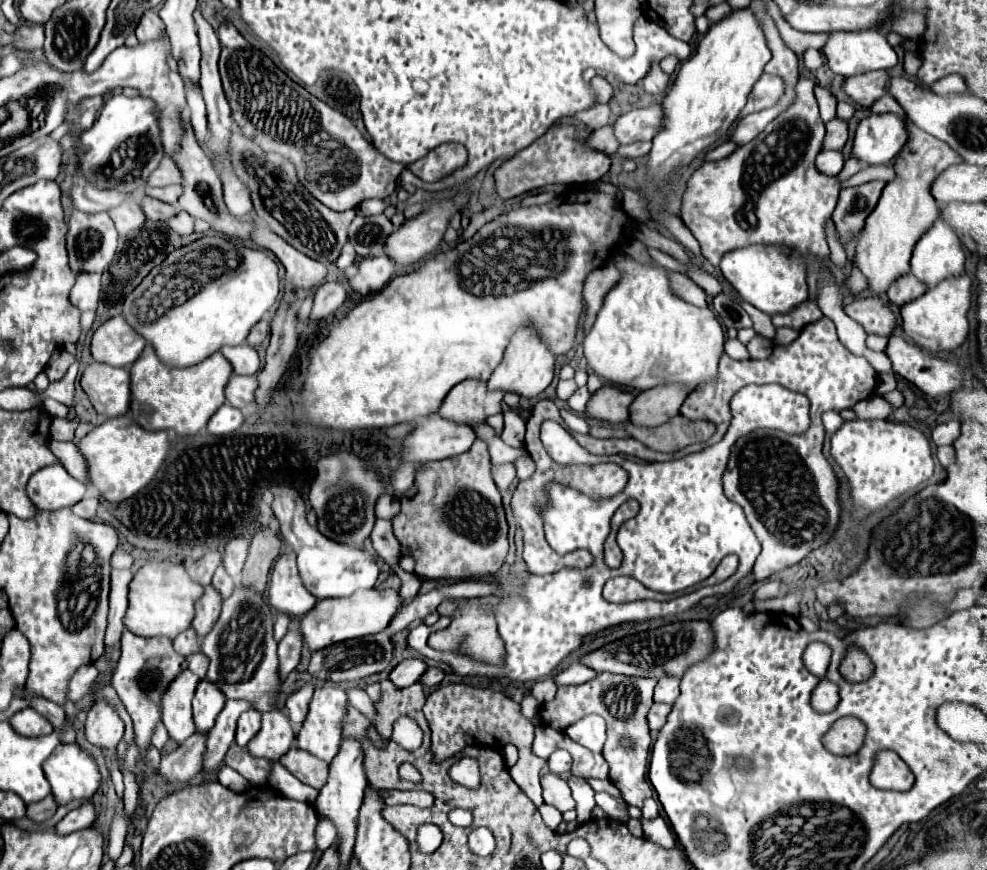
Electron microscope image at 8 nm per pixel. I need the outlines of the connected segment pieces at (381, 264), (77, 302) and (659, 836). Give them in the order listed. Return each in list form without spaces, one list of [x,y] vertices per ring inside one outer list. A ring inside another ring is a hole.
[[[387,255],[369,257],[359,263],[359,273],[351,277],[353,291],[361,293],[363,297],[381,291],[397,273],[397,263]]]
[[[83,273],[83,277],[77,277],[75,287],[71,289],[71,303],[83,313],[93,311],[99,301],[101,291],[101,277],[95,273]]]
[[[641,817],[641,823],[643,823],[645,839],[649,839],[649,841],[653,841],[655,845],[661,845],[661,847],[665,847],[665,849],[671,849],[671,847],[677,845],[671,829],[667,827],[667,823],[665,823],[661,817],[655,817],[655,819],[651,819],[651,821],[647,821],[647,819]]]

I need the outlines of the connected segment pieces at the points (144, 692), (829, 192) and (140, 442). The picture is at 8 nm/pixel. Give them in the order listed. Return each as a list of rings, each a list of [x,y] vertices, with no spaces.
[[[125,631],[121,637],[121,657],[117,663],[117,669],[111,677],[111,685],[115,687],[119,699],[123,701],[127,713],[133,719],[135,727],[135,745],[139,749],[137,757],[137,771],[143,777],[143,783],[157,777],[157,771],[149,767],[147,763],[147,751],[153,747],[151,737],[161,723],[161,699],[163,693],[167,691],[169,683],[175,681],[175,677],[187,669],[185,657],[179,657],[171,645],[169,639],[165,637],[137,637],[131,631]]]
[[[801,79],[797,85],[799,101],[787,113],[781,113],[755,141],[741,145],[735,153],[731,153],[725,159],[709,161],[701,165],[693,177],[687,183],[687,191],[683,197],[683,209],[681,219],[693,233],[693,237],[701,245],[701,253],[717,267],[721,257],[727,251],[741,249],[747,245],[783,245],[791,251],[797,251],[803,257],[813,257],[821,265],[825,259],[829,259],[829,245],[827,245],[827,233],[825,225],[831,219],[831,213],[837,205],[837,197],[841,191],[841,185],[837,177],[827,177],[815,167],[815,157],[823,149],[823,137],[825,137],[825,125],[819,117],[817,101],[813,95],[815,81]]]
[[[115,417],[83,437],[79,449],[89,463],[91,485],[95,485],[107,501],[119,503],[133,497],[155,477],[169,455],[169,439],[167,431],[145,431],[135,421],[125,423],[123,417]]]

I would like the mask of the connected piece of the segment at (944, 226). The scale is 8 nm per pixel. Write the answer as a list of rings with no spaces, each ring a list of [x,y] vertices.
[[[937,219],[929,231],[915,243],[911,271],[927,287],[937,285],[945,277],[965,271],[965,253],[959,235],[945,219]]]

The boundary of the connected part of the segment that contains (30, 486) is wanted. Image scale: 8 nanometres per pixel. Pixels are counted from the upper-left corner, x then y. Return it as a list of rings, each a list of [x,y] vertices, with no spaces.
[[[61,463],[39,469],[27,483],[27,491],[39,511],[73,507],[85,497],[85,485],[73,479]]]

